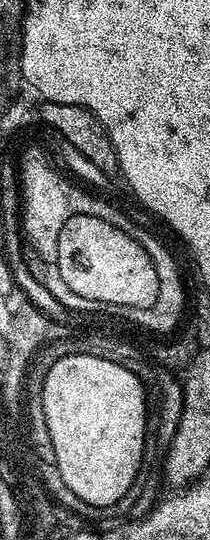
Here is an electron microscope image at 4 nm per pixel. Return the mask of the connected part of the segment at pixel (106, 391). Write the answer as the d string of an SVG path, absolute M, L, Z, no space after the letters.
M67 354L62 356L54 365L48 368L45 383L42 384L44 410L48 410L48 426L52 426L52 442L56 442L56 458L60 458L60 470L64 470L64 478L68 478L68 486L72 486L72 493L80 498L88 498L88 502L109 502L110 505L120 501L127 489L136 480L136 473L140 471L144 461L145 435L148 432L148 397L144 395L144 385L122 364L114 364L114 360L102 360L98 356L85 354Z

